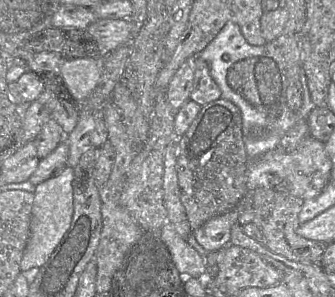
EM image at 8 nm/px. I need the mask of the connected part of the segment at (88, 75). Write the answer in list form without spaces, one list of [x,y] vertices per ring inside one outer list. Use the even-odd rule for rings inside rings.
[[[91,57],[63,60],[58,68],[70,98],[84,103],[101,76],[101,60]]]

